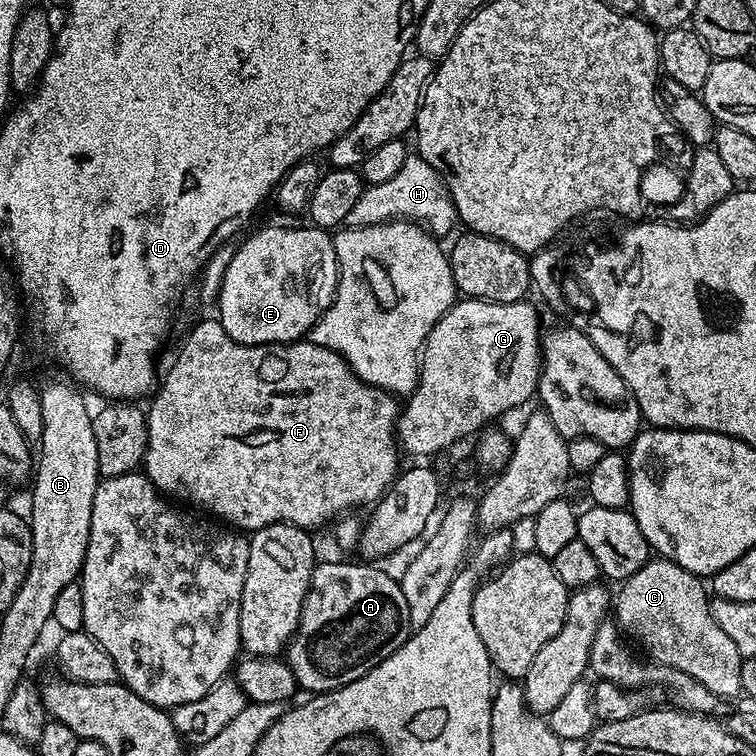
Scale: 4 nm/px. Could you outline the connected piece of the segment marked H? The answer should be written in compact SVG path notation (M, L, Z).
M409 154L406 162L402 162L402 170L398 170L390 182L365 187L358 202L354 202L354 207L350 209L350 214L346 214L344 224L349 228L365 228L375 224L385 225L389 220L406 220L418 224L440 238L444 238L452 227L457 227L456 207L448 183L419 154Z

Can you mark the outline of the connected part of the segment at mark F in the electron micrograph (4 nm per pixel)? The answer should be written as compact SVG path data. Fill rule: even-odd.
M219 319L200 320L189 330L188 337L180 348L180 357L169 366L165 376L163 373L151 400L152 405L147 405L146 408L148 445L142 465L142 471L149 482L165 497L175 498L177 501L185 500L186 503L209 512L212 515L209 517L248 534L265 528L267 524L293 524L305 530L313 530L312 528L326 523L327 520L335 521L356 510L352 508L360 508L363 504L375 505L391 488L392 481L402 468L402 452L398 447L398 421L402 408L397 397L391 392L383 392L381 388L362 382L362 378L354 374L352 367L337 352L326 346L311 342L239 344L234 342L234 338L230 338L230 334L226 334Z

